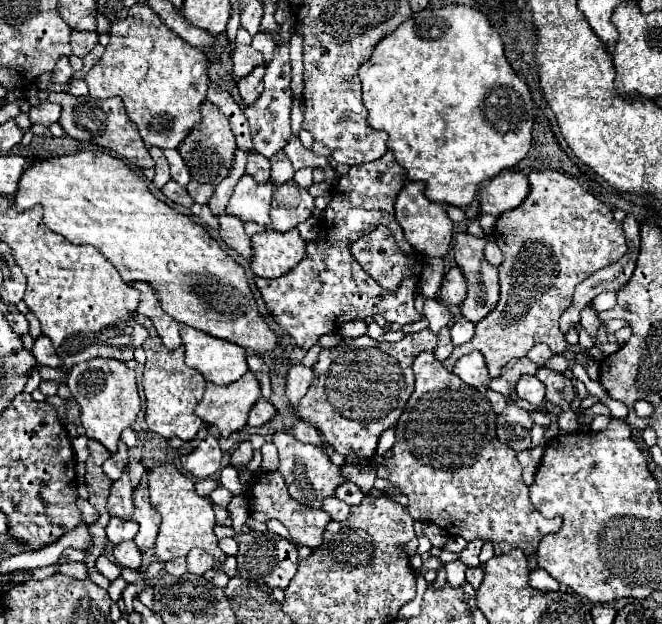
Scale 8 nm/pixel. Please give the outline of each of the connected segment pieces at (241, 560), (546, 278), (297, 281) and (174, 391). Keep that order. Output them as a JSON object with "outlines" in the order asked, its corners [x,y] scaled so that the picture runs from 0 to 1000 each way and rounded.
{"outlines":[[[[369,853],[369,856],[356,856],[353,865],[360,869],[360,917],[366,926],[396,926],[402,933],[402,939],[408,942],[432,942],[432,936],[438,936],[447,907],[450,907],[450,881],[447,872],[423,862],[414,853]]],[[[840,272],[804,276],[798,288],[801,311],[792,327],[755,343],[743,369],[761,407],[761,420],[752,429],[755,481],[749,494],[719,519],[716,542],[689,554],[680,574],[668,580],[677,596],[683,596],[692,574],[713,561],[731,567],[743,606],[755,603],[773,574],[792,574],[798,561],[816,548],[828,551],[837,567],[849,567],[858,548],[843,526],[843,513],[861,490],[867,462],[894,436],[934,420],[949,404],[940,356],[931,356],[924,337],[873,292]]],[[[589,240],[568,260],[532,266],[529,276],[514,282],[511,295],[505,298],[502,324],[489,337],[492,369],[486,369],[477,385],[465,388],[456,423],[450,423],[450,429],[444,429],[444,436],[435,442],[414,449],[387,446],[387,458],[402,484],[408,506],[414,506],[414,516],[423,519],[423,526],[438,535],[456,561],[468,561],[483,538],[511,529],[520,516],[529,513],[556,510],[565,503],[577,503],[586,516],[601,519],[634,513],[634,503],[625,494],[628,442],[610,449],[601,468],[589,471],[562,442],[556,442],[556,436],[550,436],[529,407],[529,391],[562,372],[571,359],[583,359],[613,407],[622,404],[622,394],[613,386],[595,349],[595,324],[610,298],[610,282],[613,276],[604,269]]],[[[205,506],[205,516],[224,529],[224,542],[218,548],[218,564],[221,564],[221,587],[215,599],[215,622],[221,635],[221,679],[227,692],[242,696],[245,702],[263,702],[269,699],[272,705],[290,705],[296,692],[305,683],[305,673],[293,663],[299,644],[308,635],[311,609],[299,593],[290,593],[278,583],[278,558],[272,554],[269,561],[254,561],[236,535],[233,519],[221,506]]]]}

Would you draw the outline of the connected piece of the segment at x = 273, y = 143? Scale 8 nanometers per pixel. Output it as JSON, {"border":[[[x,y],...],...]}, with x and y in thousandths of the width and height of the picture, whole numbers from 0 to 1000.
{"border":[[[417,77],[411,99],[402,106],[402,122],[399,122],[399,147],[393,157],[369,170],[369,186],[375,189],[381,221],[384,221],[384,237],[390,247],[411,253],[420,240],[426,240],[435,224],[441,221],[441,205],[438,205],[438,170],[441,170],[441,151],[438,151],[438,96],[435,96],[435,77]]]}

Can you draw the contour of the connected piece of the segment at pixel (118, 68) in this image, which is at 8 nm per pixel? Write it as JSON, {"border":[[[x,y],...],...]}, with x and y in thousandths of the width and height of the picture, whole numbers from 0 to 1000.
{"border":[[[208,3],[196,13],[187,32],[169,38],[166,71],[160,74],[148,103],[130,119],[127,131],[133,135],[136,154],[142,157],[181,154],[187,160],[193,189],[208,202],[221,234],[269,237],[269,231],[302,196],[302,167],[311,160],[314,144],[314,96],[299,77],[287,74],[272,58],[263,58],[263,51],[245,38],[239,22],[233,22],[221,3]]]}

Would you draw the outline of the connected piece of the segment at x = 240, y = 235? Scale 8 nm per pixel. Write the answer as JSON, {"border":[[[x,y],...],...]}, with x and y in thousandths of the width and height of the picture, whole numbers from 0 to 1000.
{"border":[[[341,343],[329,346],[329,356],[332,356],[332,378],[341,388],[341,394],[356,401],[372,417],[378,417],[381,413],[381,391],[369,372],[366,356],[353,353],[353,346],[341,346]]]}

